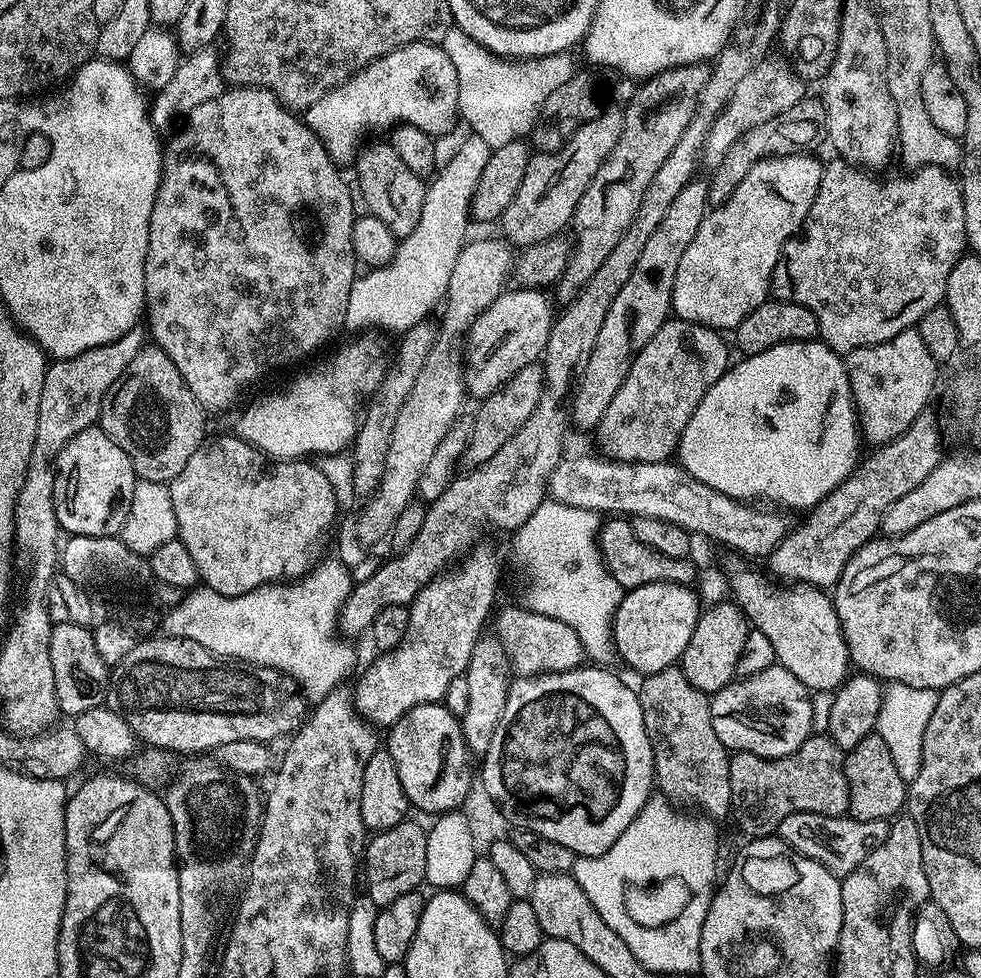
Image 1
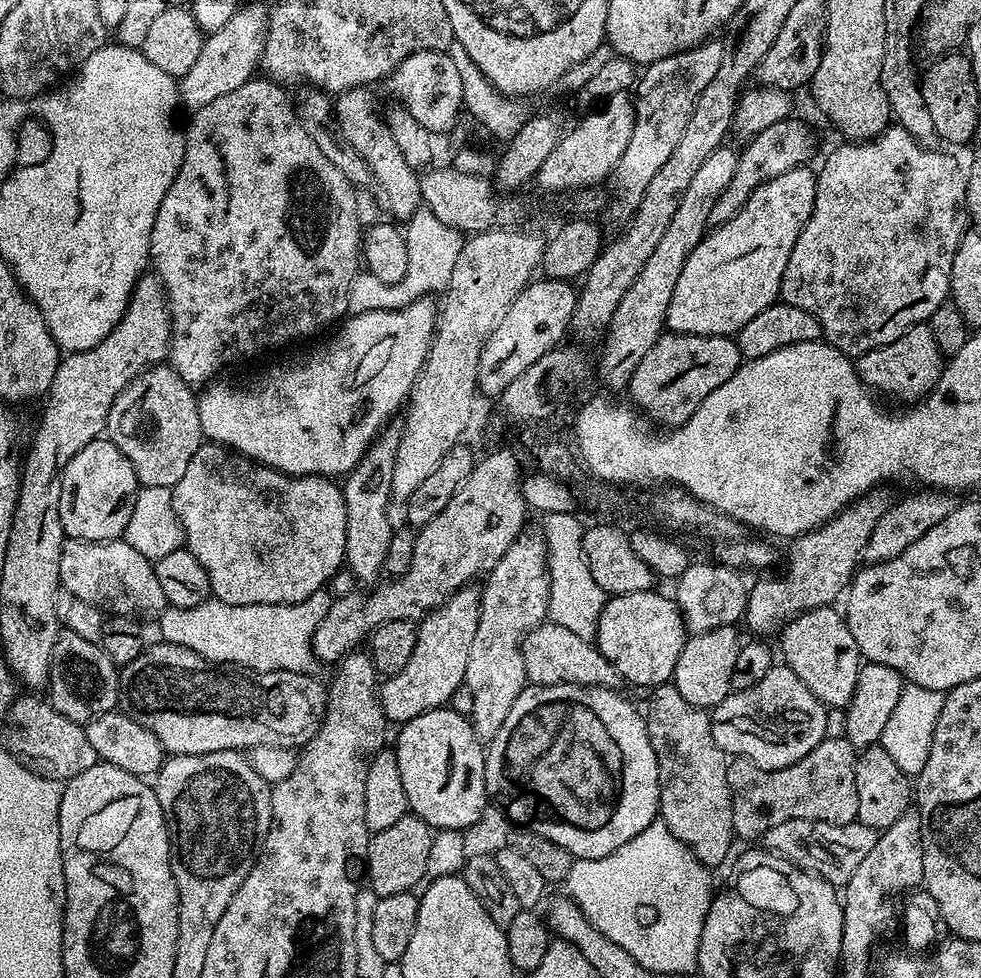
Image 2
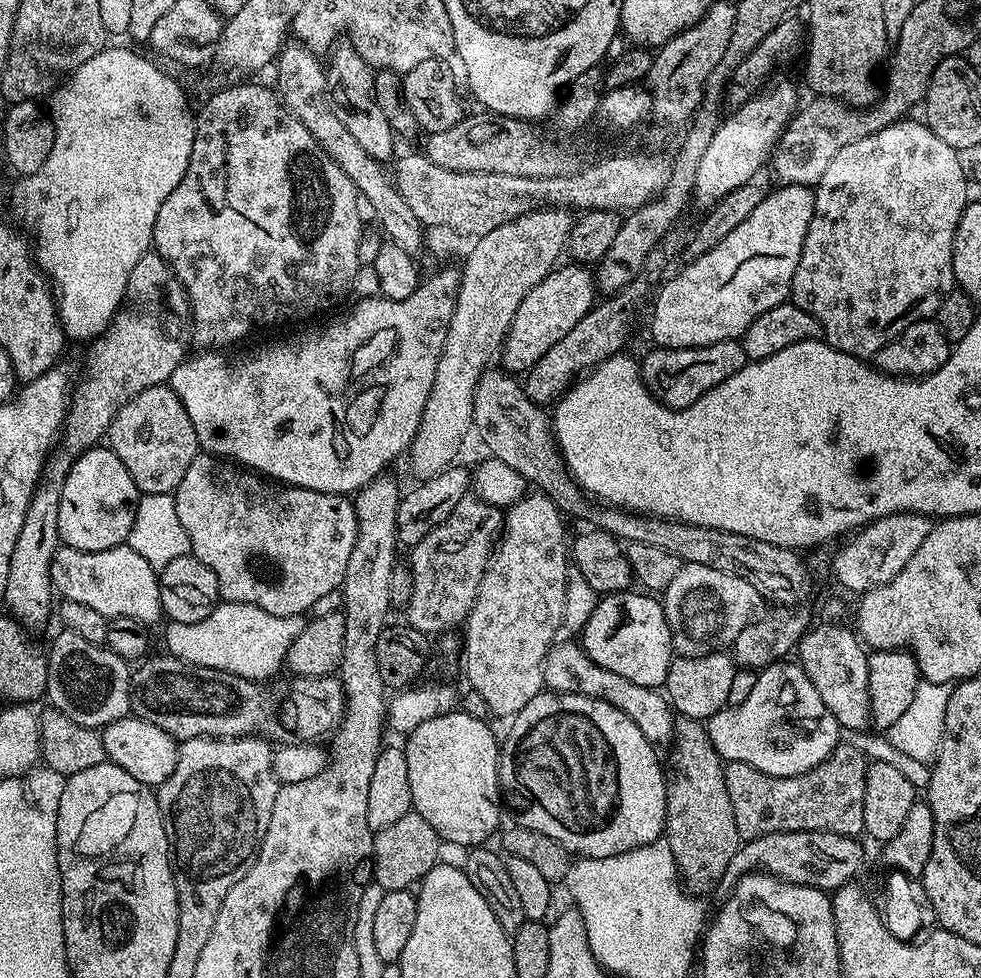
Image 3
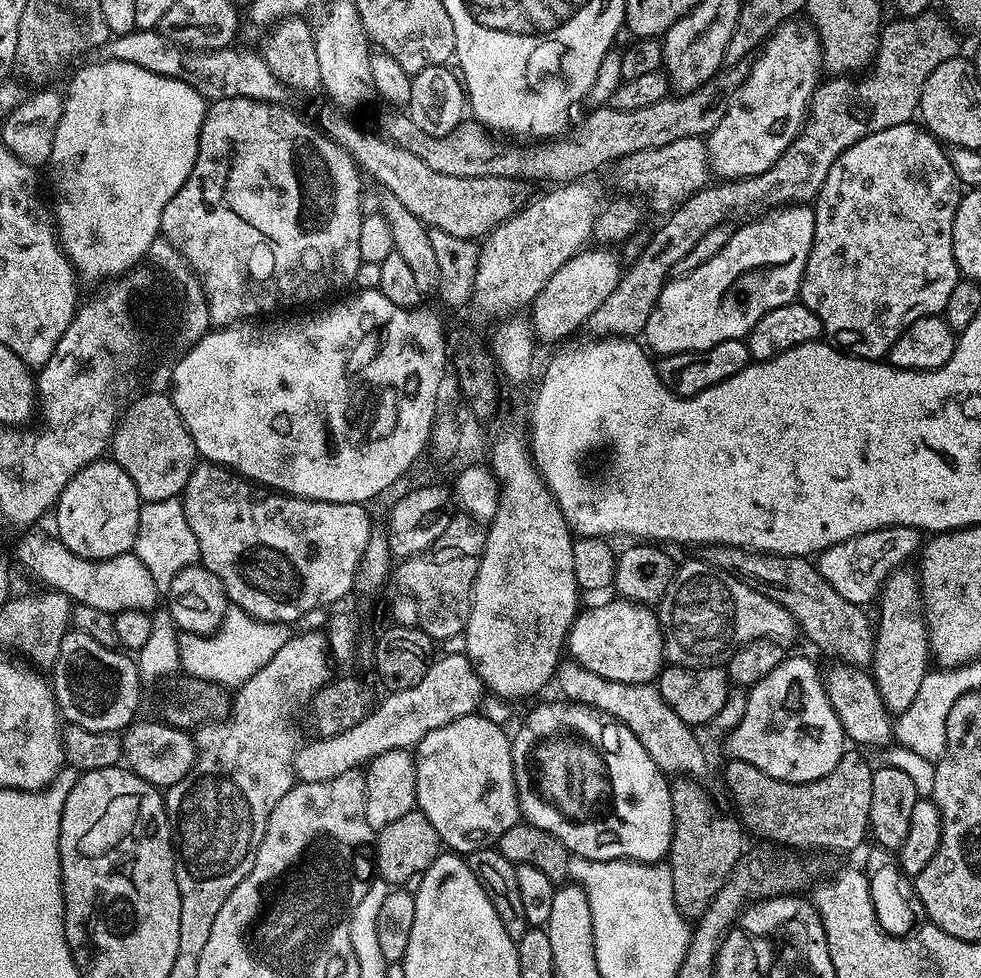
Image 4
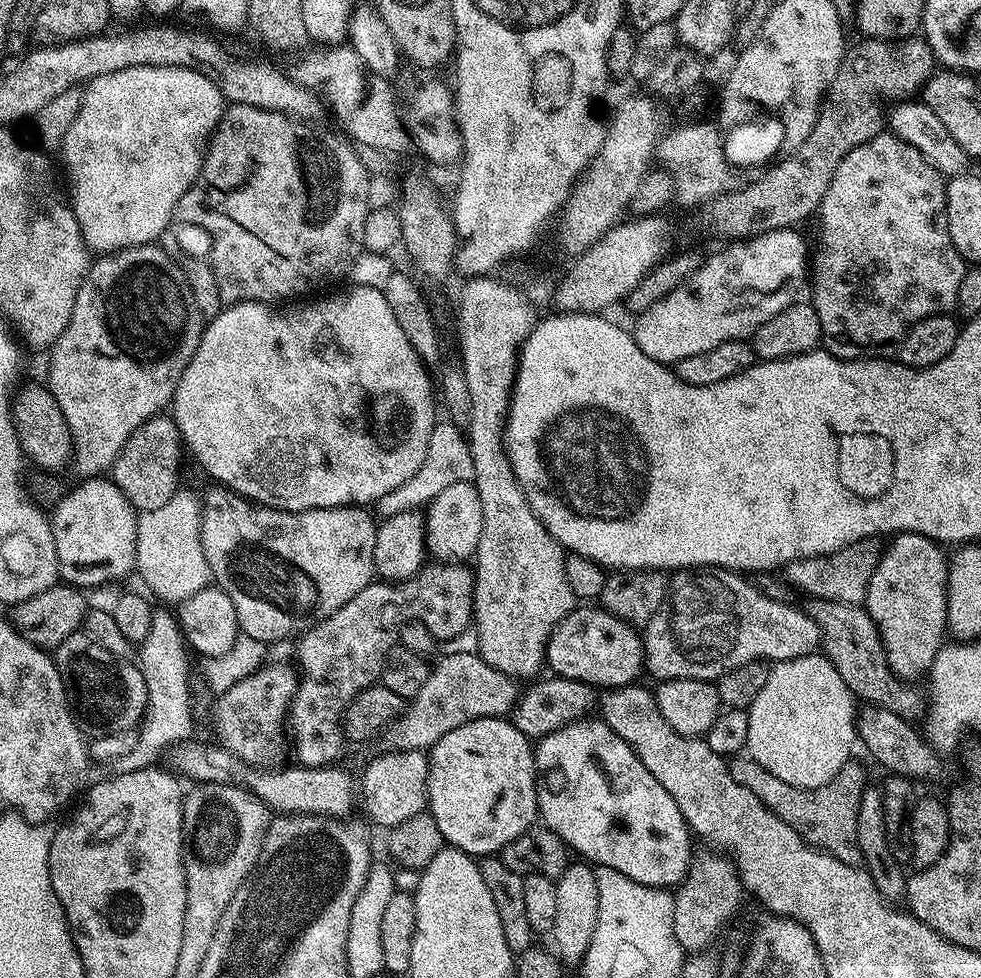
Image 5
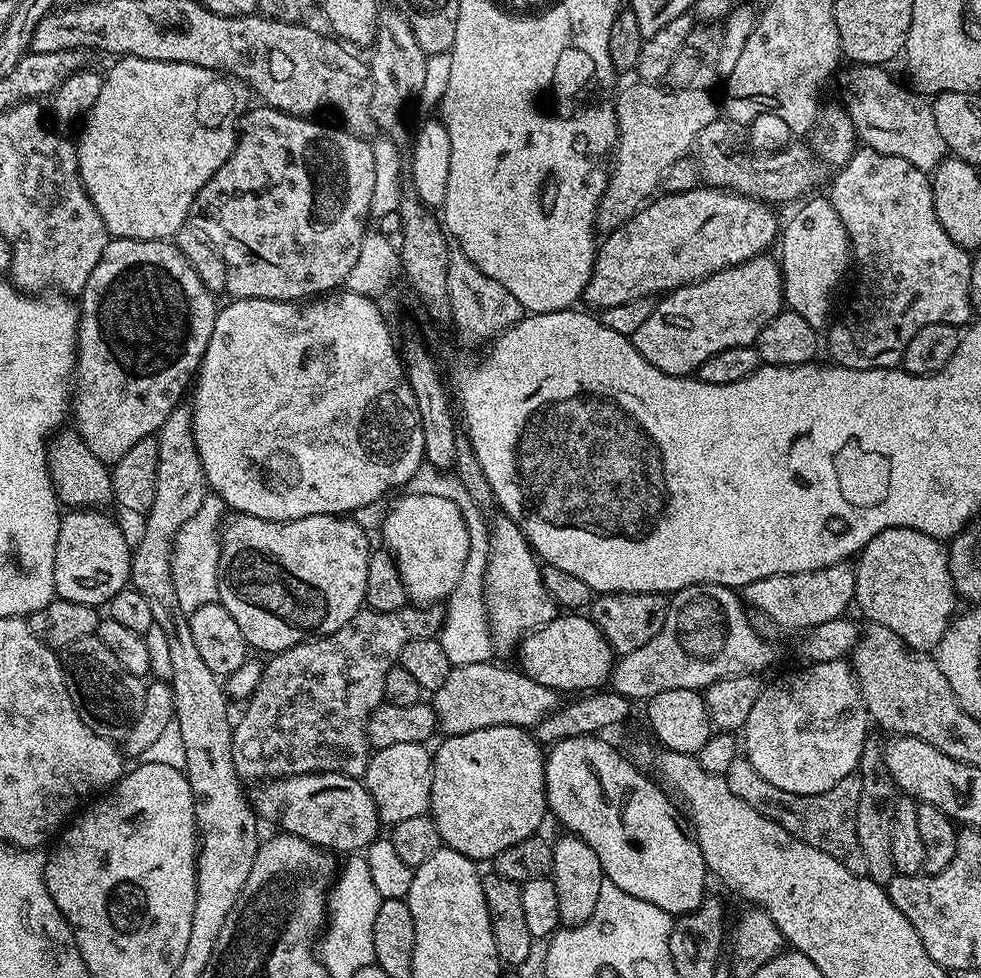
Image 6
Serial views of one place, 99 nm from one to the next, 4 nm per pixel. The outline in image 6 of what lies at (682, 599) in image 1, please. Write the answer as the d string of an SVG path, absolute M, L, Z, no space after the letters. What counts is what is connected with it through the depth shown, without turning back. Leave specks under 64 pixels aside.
M557 614L548 624L528 633L520 642L519 671L558 694L584 694L609 683L614 653L598 626L584 614Z

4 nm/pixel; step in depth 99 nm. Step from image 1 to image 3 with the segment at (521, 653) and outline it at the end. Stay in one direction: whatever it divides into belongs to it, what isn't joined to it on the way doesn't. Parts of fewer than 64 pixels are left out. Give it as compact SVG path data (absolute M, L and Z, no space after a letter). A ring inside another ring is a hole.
M557 639L548 649L544 659L544 686L554 692L577 692L583 696L593 696L610 702L622 714L629 716L642 730L642 734L654 746L667 745L674 736L674 712L667 699L657 689L638 686L614 670L606 670L586 654L583 643L572 640ZM660 695L660 696L659 696ZM668 740L668 741L667 741Z

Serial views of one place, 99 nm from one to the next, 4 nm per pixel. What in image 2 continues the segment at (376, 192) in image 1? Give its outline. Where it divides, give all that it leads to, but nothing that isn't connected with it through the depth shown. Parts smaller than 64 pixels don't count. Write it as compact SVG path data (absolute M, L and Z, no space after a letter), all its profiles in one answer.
M361 86L348 88L335 97L334 115L338 131L346 143L354 146L362 162L366 162L374 189L376 188L380 195L380 204L393 216L389 217L396 222L407 222L422 208L418 172L410 166L410 162L406 162L406 158L398 150L398 145L394 143L394 138L382 119L381 109L376 109L376 104L368 92L371 91Z

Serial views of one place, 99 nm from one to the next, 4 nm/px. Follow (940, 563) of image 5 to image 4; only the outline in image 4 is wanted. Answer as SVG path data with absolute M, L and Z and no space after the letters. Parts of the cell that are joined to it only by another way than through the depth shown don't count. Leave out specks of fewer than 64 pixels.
M908 566L897 568L880 585L879 604L880 617L874 620L876 645L870 675L889 712L899 714L910 706L910 702L914 702L918 686L922 686L922 678L930 671L930 633L920 576L913 569L911 572Z

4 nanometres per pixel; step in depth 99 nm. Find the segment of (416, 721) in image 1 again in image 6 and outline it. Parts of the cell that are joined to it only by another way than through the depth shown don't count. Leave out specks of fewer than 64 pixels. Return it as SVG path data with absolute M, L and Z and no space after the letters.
M490 726L486 730L470 730L470 734L449 736L441 739L441 741L440 749L435 749L432 758L432 802L430 805L430 815L438 826L441 841L447 847L470 857L473 862L481 862L480 860L491 861L499 852L506 850L506 846L514 846L514 842L522 842L539 829L536 827L543 822L544 816L546 817L548 812L546 782L544 781L544 762L546 756L531 731L515 728L514 726Z

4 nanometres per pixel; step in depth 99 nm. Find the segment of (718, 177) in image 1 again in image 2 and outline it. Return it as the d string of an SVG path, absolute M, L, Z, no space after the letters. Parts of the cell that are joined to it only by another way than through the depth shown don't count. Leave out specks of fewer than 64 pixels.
M789 118L782 122L774 122L774 126L766 126L757 136L751 137L744 149L739 149L736 158L736 169L730 178L730 184L722 194L718 194L718 202L714 202L714 207L710 209L709 225L715 226L730 222L738 210L750 198L750 194L756 187L772 176L786 174L786 170L799 168L807 165L808 147L812 144L812 132L797 118Z

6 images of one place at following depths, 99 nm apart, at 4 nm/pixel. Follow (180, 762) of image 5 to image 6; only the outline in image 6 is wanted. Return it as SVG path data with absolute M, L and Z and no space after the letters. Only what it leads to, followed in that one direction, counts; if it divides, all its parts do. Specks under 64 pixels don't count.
M311 772L301 776L284 776L281 780L266 780L251 789L250 803L252 811L261 821L269 820L277 824L280 832L288 832L303 840L309 840L317 848L323 848L329 853L344 852L343 854L360 854L374 843L381 835L382 821L374 806L374 798L366 790L366 786L354 776L341 772Z

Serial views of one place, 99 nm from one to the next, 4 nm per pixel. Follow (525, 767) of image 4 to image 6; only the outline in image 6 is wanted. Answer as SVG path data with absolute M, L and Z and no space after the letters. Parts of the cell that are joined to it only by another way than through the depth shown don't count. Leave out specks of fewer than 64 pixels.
M599 735L560 740L547 749L544 762L548 812L556 815L571 835L582 838L582 842L598 854L606 879L614 882L618 890L626 890L626 894L634 894L634 898L642 898L642 902L654 902L658 910L666 910L673 918L683 918L704 903L704 883L710 880L710 873L695 835L686 824L684 829L680 821L681 809L672 805L673 797L644 775L648 774Z

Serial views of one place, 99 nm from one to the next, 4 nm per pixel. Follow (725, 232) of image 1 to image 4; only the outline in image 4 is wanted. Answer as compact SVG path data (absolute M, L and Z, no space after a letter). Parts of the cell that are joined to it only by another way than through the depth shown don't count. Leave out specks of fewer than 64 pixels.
M796 204L741 223L730 242L710 262L664 285L650 318L646 318L643 343L662 357L705 352L710 346L718 346L718 342L744 340L758 318L799 297L802 274L814 242L815 221L816 213L808 204Z

